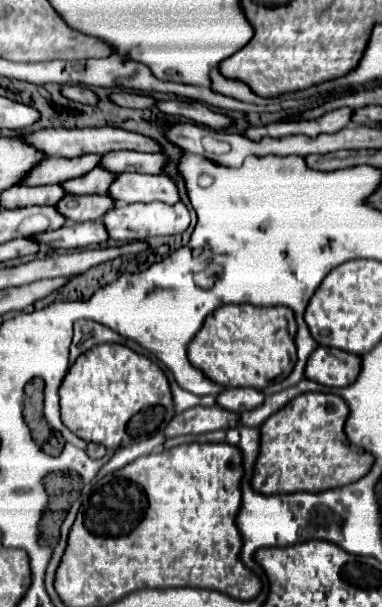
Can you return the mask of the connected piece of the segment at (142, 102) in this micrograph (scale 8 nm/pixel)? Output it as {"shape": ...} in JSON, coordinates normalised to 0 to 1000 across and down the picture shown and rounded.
{"shape":[[[293,152],[288,165],[325,178],[398,178],[403,175],[403,161],[351,155],[351,152]]]}

